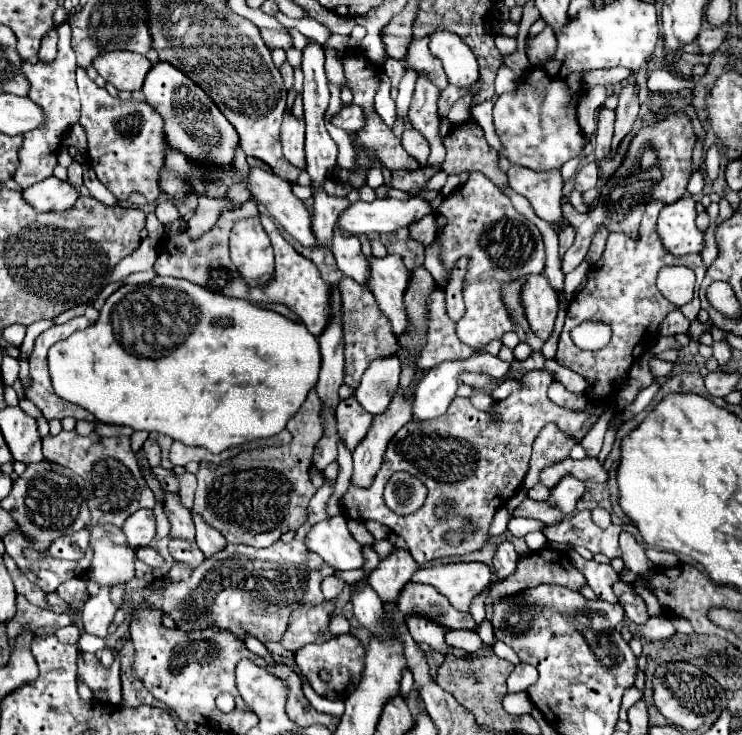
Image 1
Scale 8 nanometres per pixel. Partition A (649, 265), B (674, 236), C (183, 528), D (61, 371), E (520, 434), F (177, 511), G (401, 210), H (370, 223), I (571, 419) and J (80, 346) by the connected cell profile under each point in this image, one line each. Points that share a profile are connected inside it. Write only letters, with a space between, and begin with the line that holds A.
A
B
C F
D J
E I
G H

